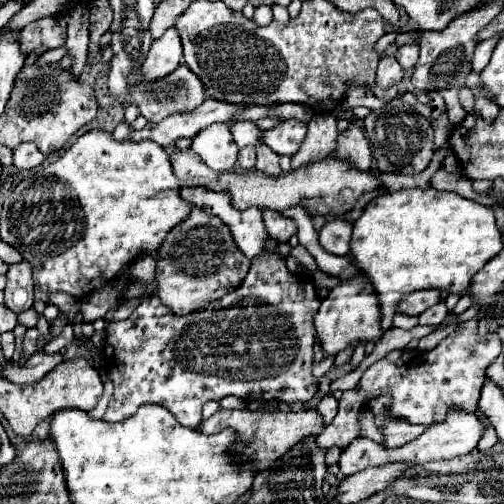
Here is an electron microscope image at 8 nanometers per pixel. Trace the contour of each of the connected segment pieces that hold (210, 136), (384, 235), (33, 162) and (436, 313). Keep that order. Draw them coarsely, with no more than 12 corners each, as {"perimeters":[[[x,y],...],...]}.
{"perimeters":[[[227,124],[201,130],[191,150],[213,170],[237,160]],[[435,188],[377,196],[353,262],[381,328],[407,294],[465,294],[501,248],[493,212]],[[27,142],[13,150],[13,164],[19,170],[37,168],[43,152]],[[443,302],[419,314],[419,324],[435,326],[447,314]]]}

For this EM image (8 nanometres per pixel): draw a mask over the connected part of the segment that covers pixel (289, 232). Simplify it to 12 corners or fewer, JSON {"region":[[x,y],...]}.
{"region":[[275,210],[263,212],[267,234],[289,242],[297,232],[295,222]]}

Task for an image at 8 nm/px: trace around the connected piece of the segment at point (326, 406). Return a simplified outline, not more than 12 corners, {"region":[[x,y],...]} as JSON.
{"region":[[331,394],[319,402],[317,412],[325,426],[335,418],[337,400]]}

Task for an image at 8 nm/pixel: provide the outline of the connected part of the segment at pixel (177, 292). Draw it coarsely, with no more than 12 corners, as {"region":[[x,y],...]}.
{"region":[[199,206],[157,250],[175,314],[237,288],[251,260]]}

